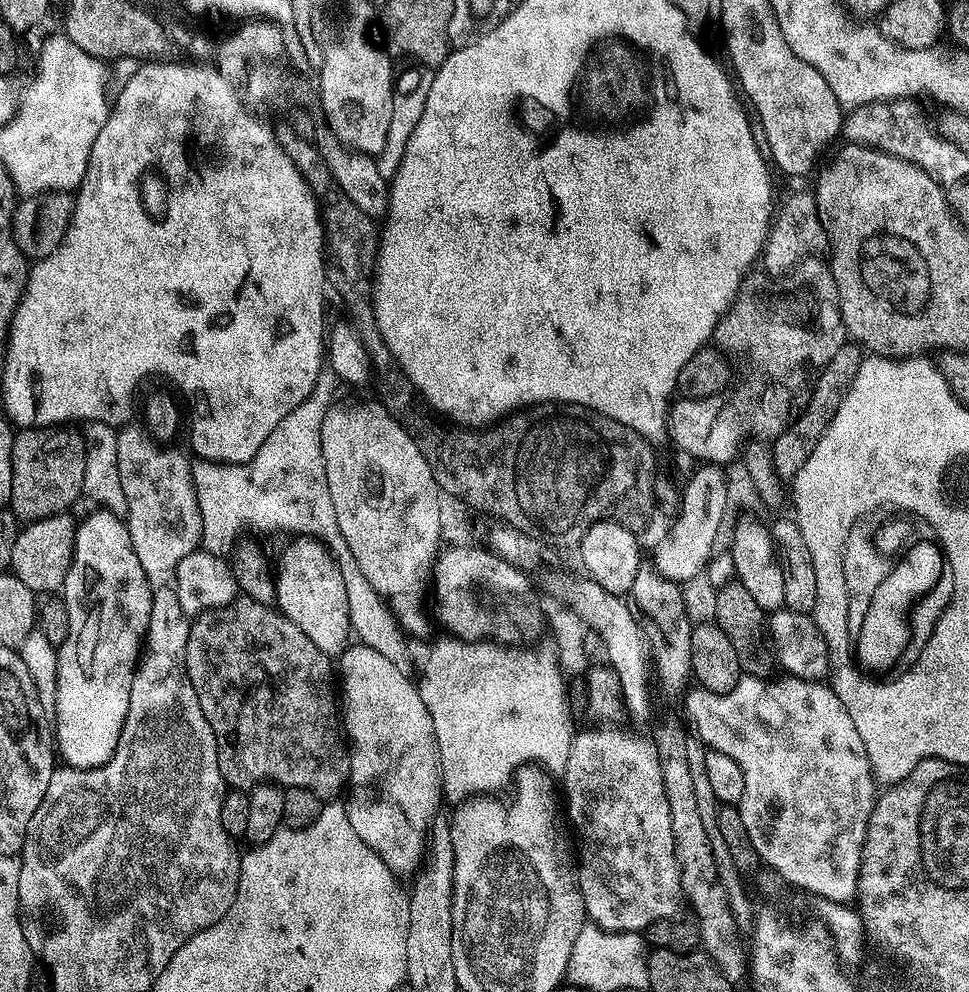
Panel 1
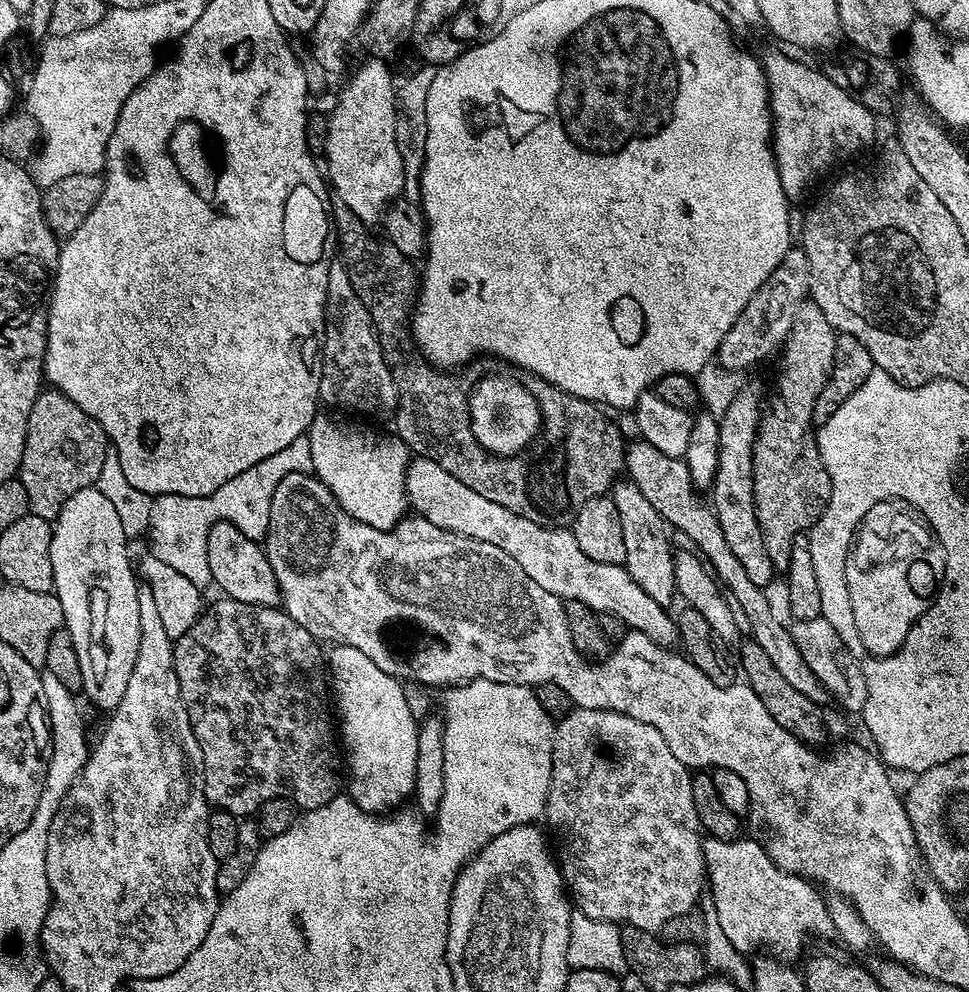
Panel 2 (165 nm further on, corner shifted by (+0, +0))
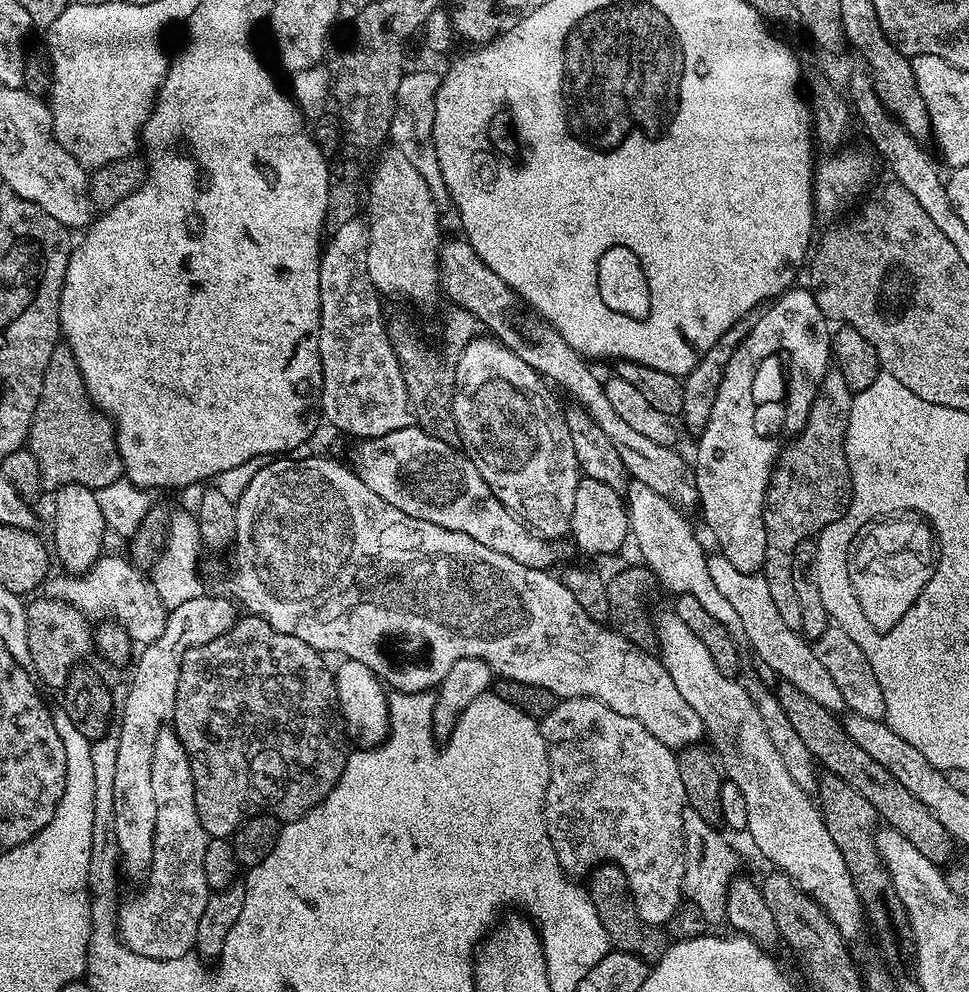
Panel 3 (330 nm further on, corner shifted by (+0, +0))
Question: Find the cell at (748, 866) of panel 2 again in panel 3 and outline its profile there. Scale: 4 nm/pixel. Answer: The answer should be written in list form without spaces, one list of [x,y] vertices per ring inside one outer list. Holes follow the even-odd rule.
[[[685,807],[682,814],[682,830],[684,831],[684,873],[682,874],[683,899],[689,904],[698,906],[709,926],[723,925],[724,895],[728,892],[728,883],[737,875],[740,860],[736,852],[716,833],[717,829],[702,818],[702,814],[694,814],[694,810]]]

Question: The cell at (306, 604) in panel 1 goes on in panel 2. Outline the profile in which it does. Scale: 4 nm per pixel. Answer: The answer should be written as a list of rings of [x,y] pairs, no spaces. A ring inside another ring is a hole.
[[[223,520],[210,528],[207,535],[207,562],[213,583],[225,591],[223,593],[227,599],[272,607],[279,603],[277,576],[270,566],[267,551],[257,541],[246,538],[233,523]]]

